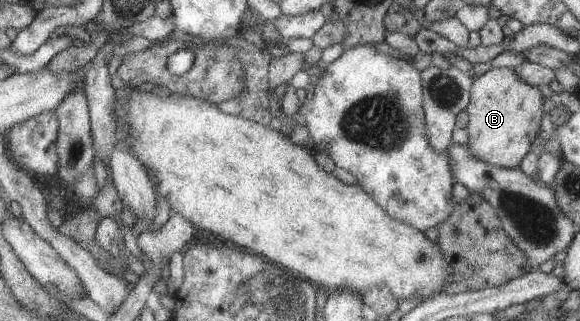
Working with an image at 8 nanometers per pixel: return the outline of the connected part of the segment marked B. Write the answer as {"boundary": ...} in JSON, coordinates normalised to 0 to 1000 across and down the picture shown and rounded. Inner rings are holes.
{"boundary":[[[848,209],[814,252],[802,346],[809,470],[834,505],[879,526],[893,517],[929,417],[936,299],[929,271],[903,255],[883,209]]]}

